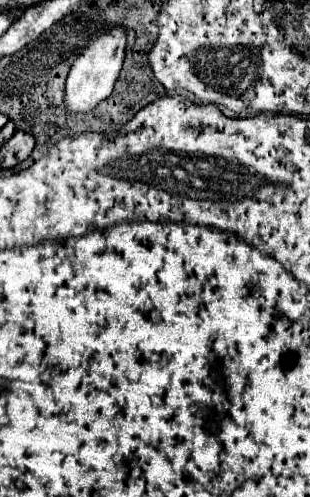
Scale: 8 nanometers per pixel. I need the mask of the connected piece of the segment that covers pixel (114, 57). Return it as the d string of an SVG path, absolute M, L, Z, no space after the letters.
M116 25L104 33L100 33L72 63L72 69L66 79L66 109L68 113L84 113L94 109L100 101L108 99L112 87L120 75L122 61L126 49L126 31L124 25Z

